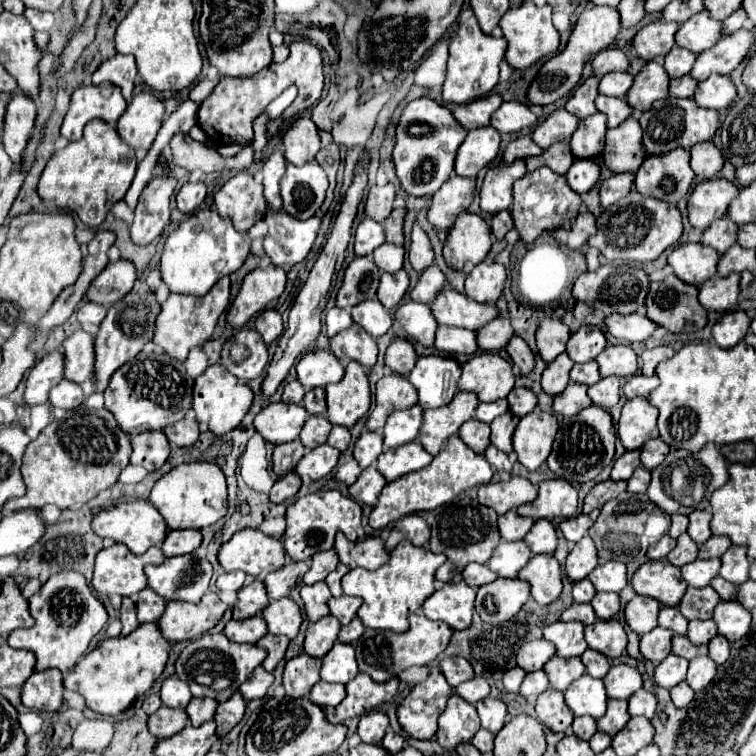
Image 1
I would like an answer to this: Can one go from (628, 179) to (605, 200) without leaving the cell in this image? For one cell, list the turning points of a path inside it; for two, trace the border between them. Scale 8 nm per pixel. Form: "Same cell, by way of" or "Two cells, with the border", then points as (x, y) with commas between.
Same cell, by way of (619, 194)

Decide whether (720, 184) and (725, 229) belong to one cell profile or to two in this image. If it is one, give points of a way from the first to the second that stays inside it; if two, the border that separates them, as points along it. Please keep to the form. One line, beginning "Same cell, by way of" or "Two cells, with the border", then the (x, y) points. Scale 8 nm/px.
Two cells, with the border (700, 233), (704, 233), (712, 225), (712, 222), (719, 221), (720, 218), (727, 217)

